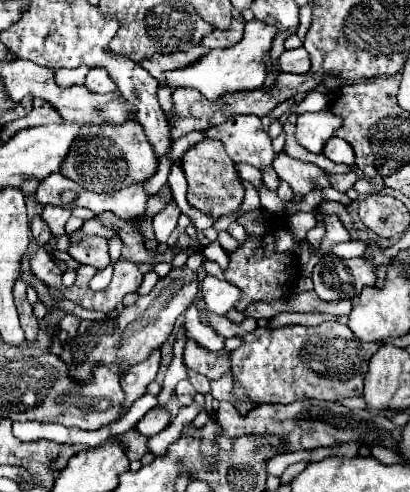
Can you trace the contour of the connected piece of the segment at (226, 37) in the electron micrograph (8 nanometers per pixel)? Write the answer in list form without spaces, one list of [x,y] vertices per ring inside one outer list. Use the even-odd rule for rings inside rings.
[[[233,20],[229,30],[217,30],[213,28],[211,34],[207,34],[203,40],[201,40],[201,46],[203,48],[229,48],[233,44],[237,44],[243,36],[243,22],[237,22]]]

